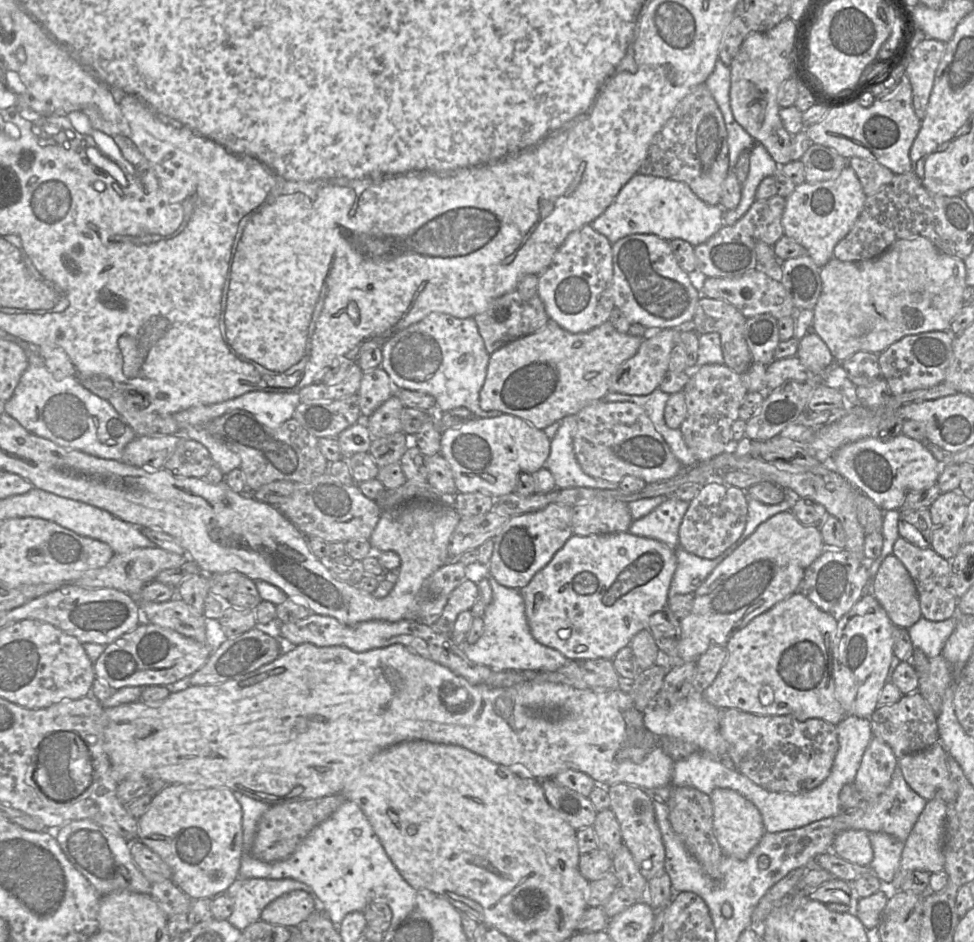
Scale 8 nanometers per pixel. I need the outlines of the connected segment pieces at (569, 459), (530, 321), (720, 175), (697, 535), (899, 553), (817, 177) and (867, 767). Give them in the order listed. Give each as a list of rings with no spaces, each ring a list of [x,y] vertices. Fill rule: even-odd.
[[[575,415],[560,421],[560,426],[551,439],[550,454],[545,467],[552,474],[556,489],[593,488],[617,490],[619,484],[593,478],[583,472],[573,449],[573,429],[576,426]]]
[[[513,290],[494,299],[484,312],[474,316],[474,320],[491,355],[503,345],[541,330],[550,322],[550,317],[539,296],[525,298],[517,290]]]
[[[705,83],[694,86],[677,104],[672,116],[654,135],[638,174],[682,181],[709,205],[720,205],[722,184],[729,172],[729,148],[723,114]]]
[[[707,483],[689,502],[679,527],[679,545],[686,551],[706,559],[721,555],[741,536],[748,515],[746,490],[732,485]]]
[[[899,537],[893,547],[893,554],[909,571],[917,588],[922,616],[931,621],[943,621],[956,613],[958,598],[952,595],[950,562],[940,556],[932,547],[920,548]]]
[[[813,143],[800,161],[805,168],[805,181],[816,183],[835,179],[848,165],[848,159],[833,148]]]
[[[873,736],[863,754],[855,786],[865,801],[873,801],[890,785],[898,757],[881,738]]]

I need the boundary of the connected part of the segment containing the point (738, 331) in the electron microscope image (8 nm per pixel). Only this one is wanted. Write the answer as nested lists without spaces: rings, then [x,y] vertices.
[[[702,296],[690,328],[698,335],[718,333],[724,364],[743,374],[754,362],[744,336],[746,320],[730,303]]]

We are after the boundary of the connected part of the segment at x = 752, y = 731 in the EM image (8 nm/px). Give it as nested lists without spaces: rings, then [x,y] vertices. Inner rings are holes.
[[[720,710],[720,732],[728,744],[729,763],[754,783],[770,791],[800,793],[815,788],[830,773],[838,750],[836,725],[820,718],[801,721],[791,715]]]

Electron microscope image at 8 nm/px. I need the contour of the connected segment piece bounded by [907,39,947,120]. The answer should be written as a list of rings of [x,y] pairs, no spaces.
[[[925,39],[917,44],[908,58],[907,76],[912,86],[912,104],[922,120],[933,88],[936,70],[947,43]]]

